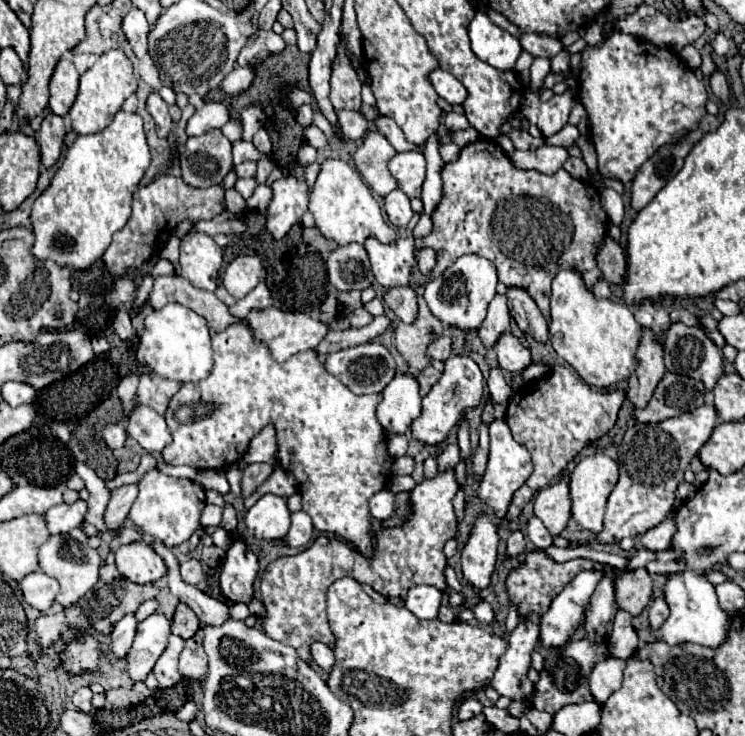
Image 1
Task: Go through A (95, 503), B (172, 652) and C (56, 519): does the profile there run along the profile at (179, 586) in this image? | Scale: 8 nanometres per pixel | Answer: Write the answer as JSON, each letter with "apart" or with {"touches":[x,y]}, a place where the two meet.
{"A":"apart","B":"apart","C":"apart"}

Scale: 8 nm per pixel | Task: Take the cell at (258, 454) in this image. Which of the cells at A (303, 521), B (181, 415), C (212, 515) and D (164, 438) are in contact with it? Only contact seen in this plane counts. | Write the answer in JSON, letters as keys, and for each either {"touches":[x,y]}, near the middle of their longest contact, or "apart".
{"A":"apart","B":{"touches":[275,437]},"C":"apart","D":"apart"}

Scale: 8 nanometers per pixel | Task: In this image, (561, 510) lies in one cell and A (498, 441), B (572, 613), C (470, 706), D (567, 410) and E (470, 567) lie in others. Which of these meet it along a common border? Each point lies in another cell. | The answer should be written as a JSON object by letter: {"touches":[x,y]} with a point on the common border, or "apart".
{"A":"apart","B":"apart","C":"apart","D":{"touches":[538,491]},"E":"apart"}

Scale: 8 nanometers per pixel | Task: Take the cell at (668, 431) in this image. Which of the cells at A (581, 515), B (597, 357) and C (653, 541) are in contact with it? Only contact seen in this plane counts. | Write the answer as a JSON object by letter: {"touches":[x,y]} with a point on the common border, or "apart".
{"A":{"touches":[609,496]},"B":"apart","C":{"touches":[657,524]}}

